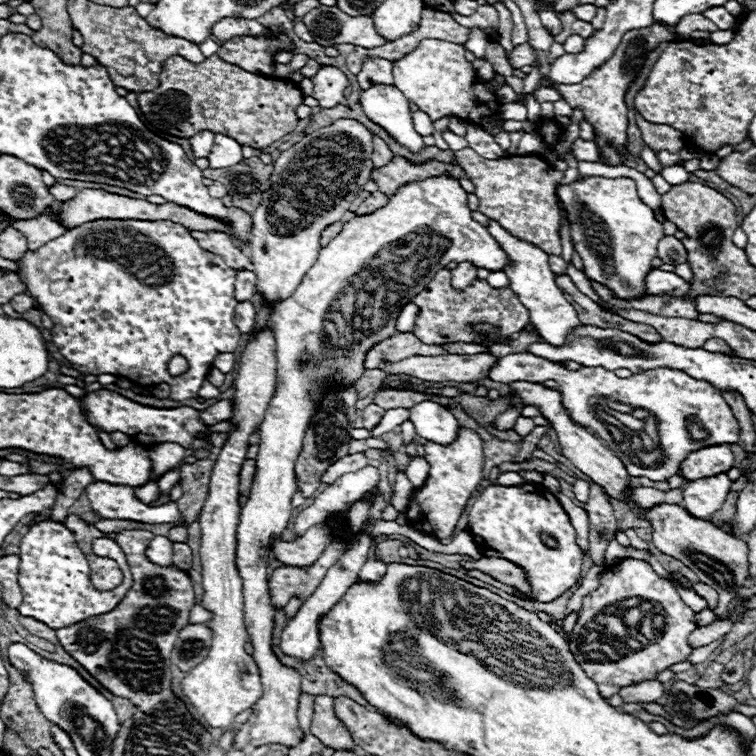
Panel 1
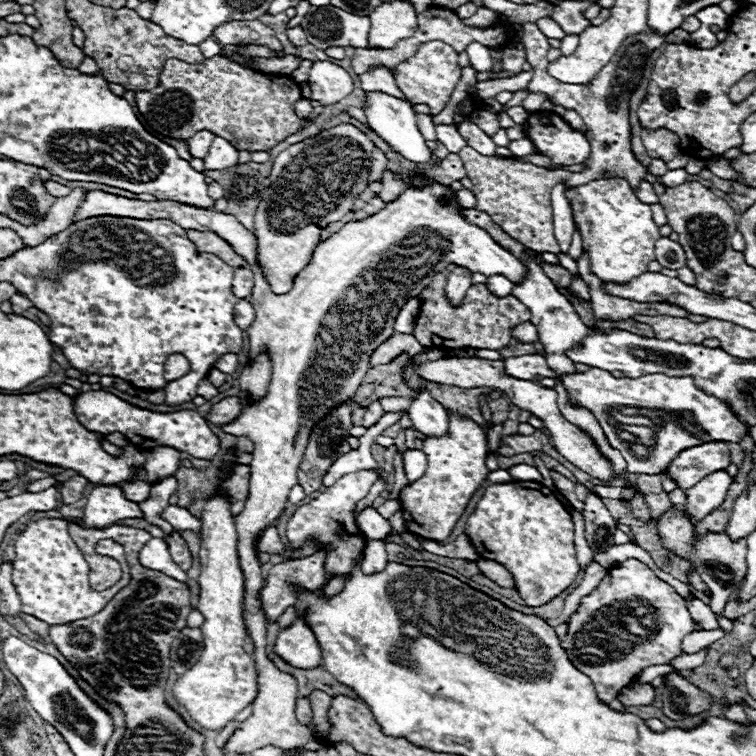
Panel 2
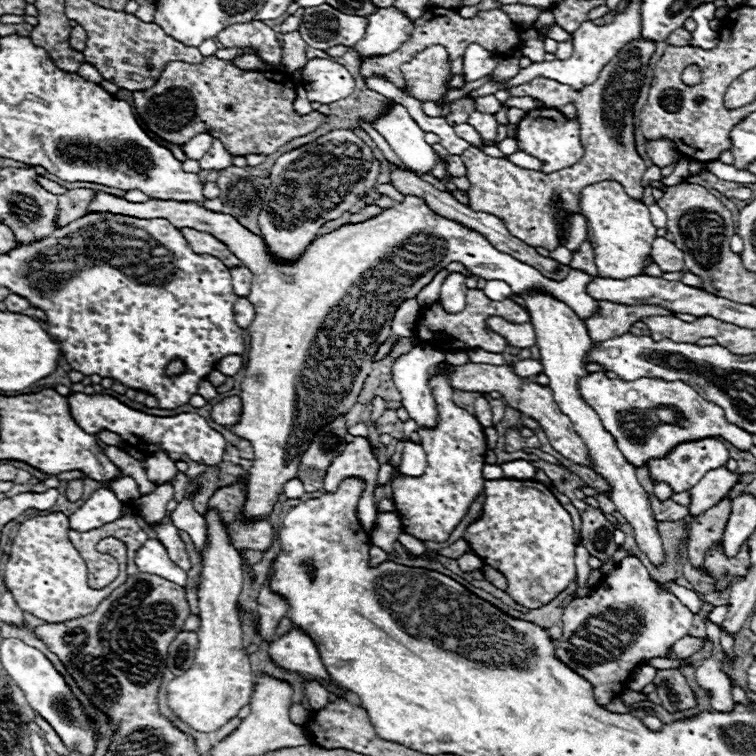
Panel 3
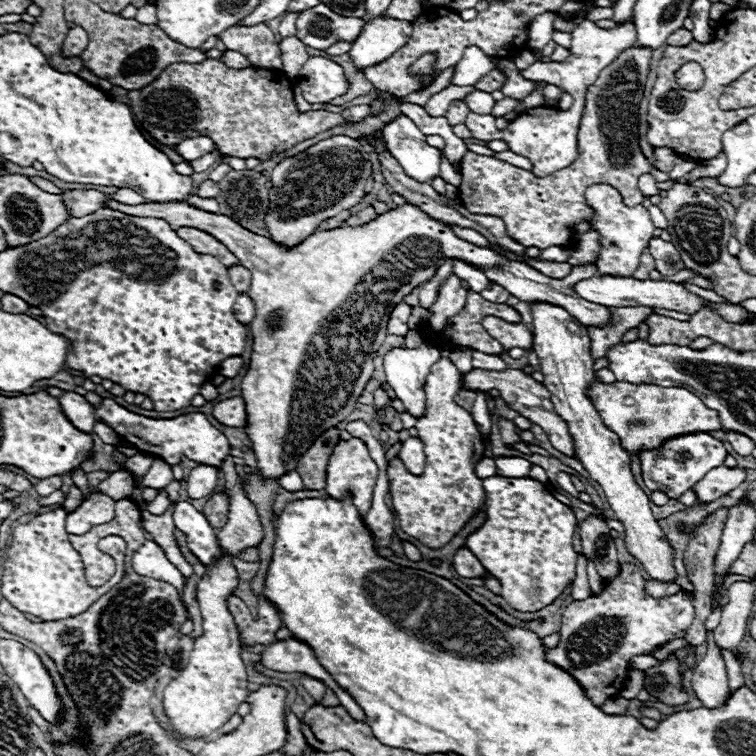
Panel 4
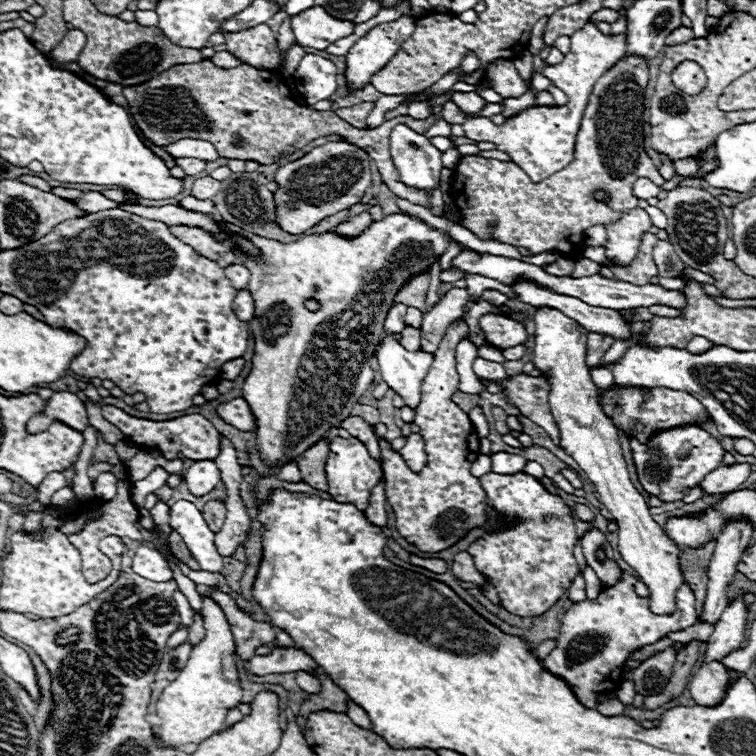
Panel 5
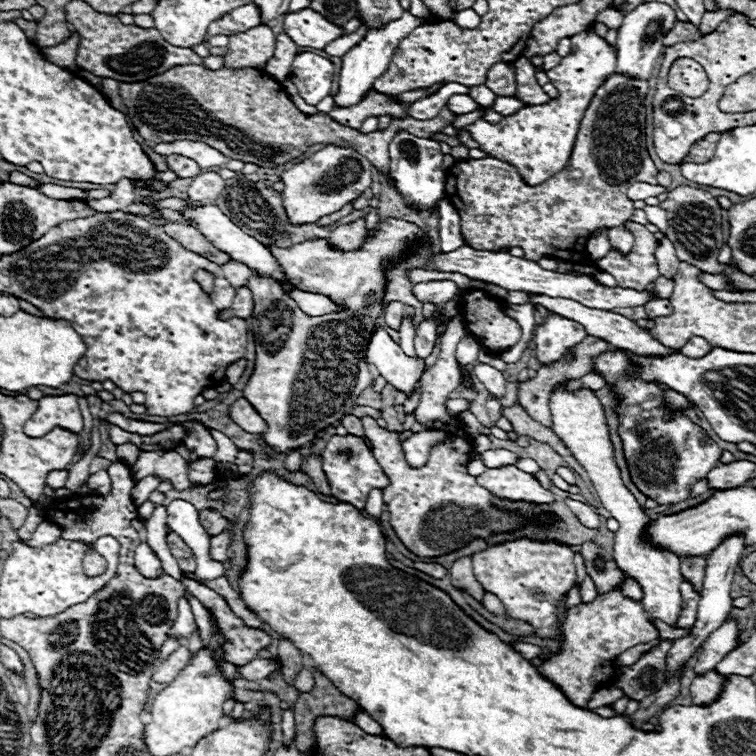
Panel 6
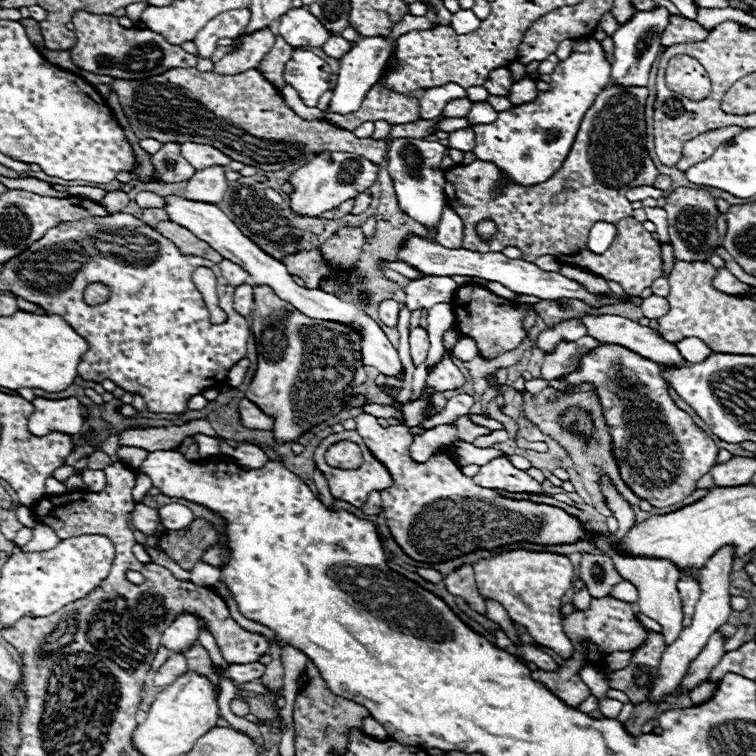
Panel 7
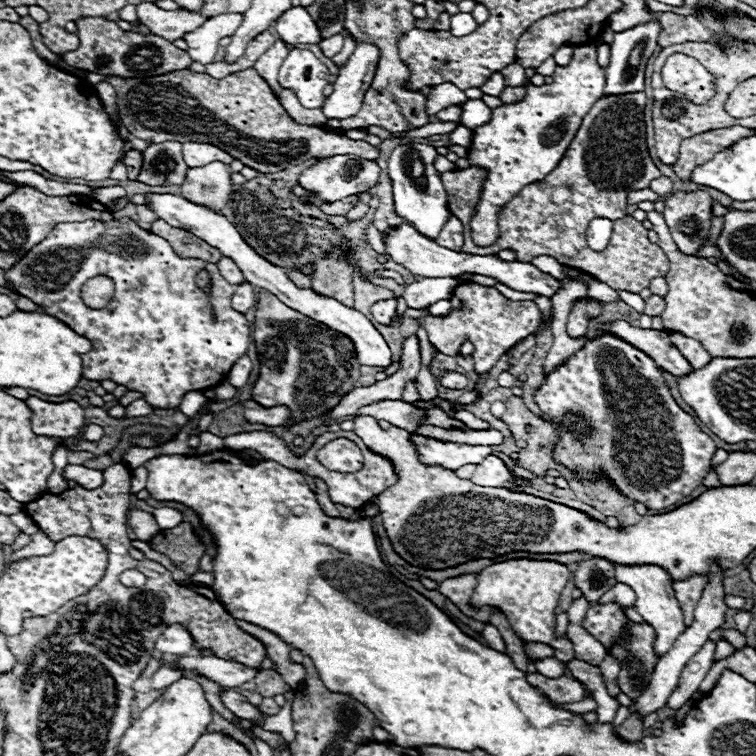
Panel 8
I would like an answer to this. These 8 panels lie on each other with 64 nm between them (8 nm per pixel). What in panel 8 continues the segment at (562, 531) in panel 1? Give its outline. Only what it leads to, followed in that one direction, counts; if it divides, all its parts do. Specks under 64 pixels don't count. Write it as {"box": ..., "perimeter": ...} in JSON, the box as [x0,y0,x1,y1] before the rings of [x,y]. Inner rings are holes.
{"box":[470,456,574,662],"perimeter":[[[488,456],[484,458],[484,462],[476,466],[472,482],[476,482],[478,486],[504,486],[504,480],[510,480],[510,478],[512,478],[512,472],[504,466],[500,458]],[[512,558],[506,562],[496,562],[484,568],[478,574],[478,586],[470,598],[472,608],[480,606],[496,606],[500,608],[510,628],[524,642],[546,642],[556,650],[556,658],[562,662],[570,662],[574,658],[572,642],[564,638],[554,638],[554,608],[560,598],[562,588],[570,578],[570,570],[564,564],[550,560],[528,560],[528,558]]]}

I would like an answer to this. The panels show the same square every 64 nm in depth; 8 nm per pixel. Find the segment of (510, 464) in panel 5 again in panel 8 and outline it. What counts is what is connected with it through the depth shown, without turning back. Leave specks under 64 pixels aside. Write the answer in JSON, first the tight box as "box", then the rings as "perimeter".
{"box":[412,434,492,470],"perimeter":[[[412,434],[412,444],[416,458],[424,464],[442,466],[448,470],[458,470],[464,464],[478,464],[492,454],[490,446],[468,446],[468,444],[448,444],[428,436]]]}

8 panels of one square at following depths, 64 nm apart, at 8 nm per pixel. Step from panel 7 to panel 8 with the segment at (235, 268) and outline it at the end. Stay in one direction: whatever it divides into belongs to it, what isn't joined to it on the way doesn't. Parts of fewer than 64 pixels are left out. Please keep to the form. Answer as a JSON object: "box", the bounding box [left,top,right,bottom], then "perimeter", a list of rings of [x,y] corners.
{"box":[218,258,244,286],"perimeter":[[[222,258],[222,260],[218,262],[218,270],[220,270],[220,274],[222,274],[228,282],[232,282],[234,286],[240,284],[240,282],[244,282],[244,274],[242,274],[240,268],[236,266],[236,262],[232,262],[230,258]]]}

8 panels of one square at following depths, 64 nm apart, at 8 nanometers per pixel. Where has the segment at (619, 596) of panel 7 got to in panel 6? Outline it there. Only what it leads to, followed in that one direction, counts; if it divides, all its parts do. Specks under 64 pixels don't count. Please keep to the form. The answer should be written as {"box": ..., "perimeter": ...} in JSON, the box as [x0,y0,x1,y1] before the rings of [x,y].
{"box":[620,578,642,600],"perimeter":[[[626,578],[626,580],[620,584],[620,588],[622,588],[622,594],[628,596],[628,598],[632,598],[632,600],[640,600],[640,598],[642,598],[640,586],[638,586],[634,580],[630,580],[630,578]]]}

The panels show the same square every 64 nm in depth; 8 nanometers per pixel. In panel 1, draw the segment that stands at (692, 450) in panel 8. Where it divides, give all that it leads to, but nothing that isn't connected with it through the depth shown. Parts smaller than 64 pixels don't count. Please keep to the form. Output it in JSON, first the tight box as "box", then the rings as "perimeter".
{"box":[678,446,734,482],"perimeter":[[[706,446],[704,450],[688,454],[688,458],[680,464],[678,474],[686,482],[694,482],[700,478],[728,472],[732,466],[734,466],[734,454],[730,452],[728,446]]]}

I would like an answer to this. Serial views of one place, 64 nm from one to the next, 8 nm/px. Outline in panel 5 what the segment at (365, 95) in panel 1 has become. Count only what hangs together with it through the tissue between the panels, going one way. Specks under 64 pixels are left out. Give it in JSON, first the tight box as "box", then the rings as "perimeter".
{"box":[390,124,442,192],"perimeter":[[[398,124],[390,132],[390,154],[406,186],[432,192],[442,184],[442,152],[426,136]]]}

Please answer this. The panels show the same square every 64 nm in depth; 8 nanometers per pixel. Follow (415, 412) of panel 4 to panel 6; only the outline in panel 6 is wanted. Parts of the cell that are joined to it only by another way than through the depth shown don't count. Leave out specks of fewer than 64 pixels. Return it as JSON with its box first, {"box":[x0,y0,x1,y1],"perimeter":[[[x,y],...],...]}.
{"box":[366,328,424,394],"perimeter":[[[376,328],[368,342],[366,362],[374,364],[380,376],[386,378],[386,382],[408,394],[412,392],[412,386],[418,382],[424,364],[424,360],[420,358],[404,356],[400,346],[382,328]]]}

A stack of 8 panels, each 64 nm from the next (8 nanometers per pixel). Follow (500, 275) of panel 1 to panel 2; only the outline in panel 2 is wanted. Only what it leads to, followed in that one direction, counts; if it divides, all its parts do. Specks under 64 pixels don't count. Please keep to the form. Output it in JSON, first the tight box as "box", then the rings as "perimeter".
{"box":[484,276,514,298],"perimeter":[[[492,276],[492,278],[488,278],[484,284],[486,284],[488,290],[490,290],[492,294],[496,294],[498,298],[502,298],[504,294],[510,294],[510,292],[512,292],[512,286],[514,286],[514,284],[512,284],[508,278],[504,278],[504,276]]]}

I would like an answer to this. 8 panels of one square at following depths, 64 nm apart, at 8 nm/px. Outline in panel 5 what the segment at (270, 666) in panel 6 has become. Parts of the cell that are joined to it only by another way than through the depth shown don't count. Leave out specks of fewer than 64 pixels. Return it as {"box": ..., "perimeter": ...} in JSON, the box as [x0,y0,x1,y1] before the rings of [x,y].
{"box":[248,648,316,676],"perimeter":[[[276,648],[268,656],[254,656],[248,662],[248,672],[254,676],[266,676],[266,674],[284,674],[284,672],[298,672],[316,670],[316,662],[302,650],[290,648],[280,650]]]}

